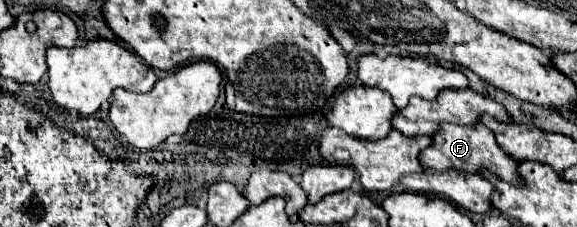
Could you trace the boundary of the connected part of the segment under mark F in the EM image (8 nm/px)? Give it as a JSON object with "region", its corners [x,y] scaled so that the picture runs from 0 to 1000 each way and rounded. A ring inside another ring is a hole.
{"region":[[[766,542],[766,577],[759,577],[752,595],[749,639],[738,665],[731,665],[731,718],[752,753],[787,744],[794,762],[825,762],[825,771],[849,753],[853,771],[863,771],[870,797],[905,806],[905,780],[898,771],[898,709],[887,700],[870,648],[863,648],[856,586],[835,542],[821,551],[821,559],[797,559],[787,542]]]}

